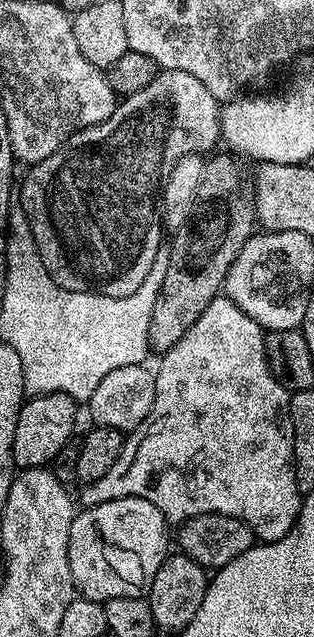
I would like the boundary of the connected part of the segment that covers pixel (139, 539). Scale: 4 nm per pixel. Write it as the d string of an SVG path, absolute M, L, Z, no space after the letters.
M129 495L79 510L71 521L67 543L67 559L75 592L99 605L110 598L145 596L156 571L168 556L166 530L168 524L160 509L156 509L152 501L140 497Z

